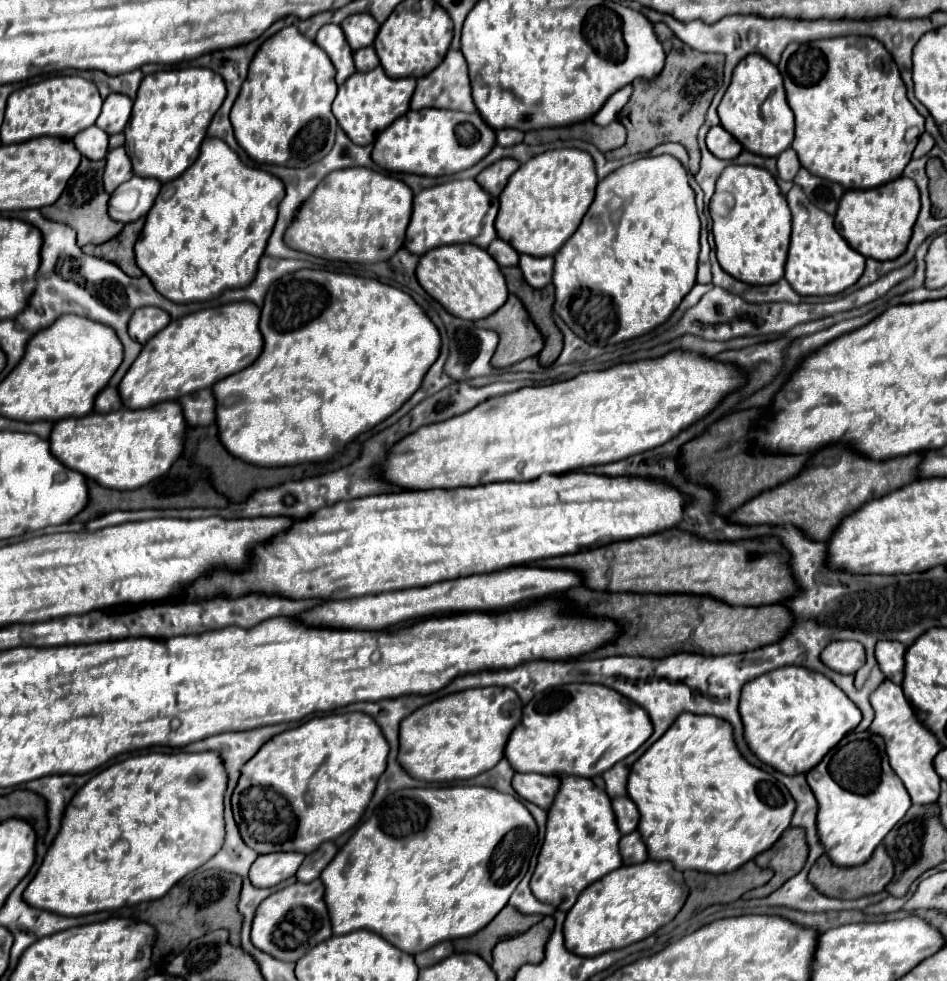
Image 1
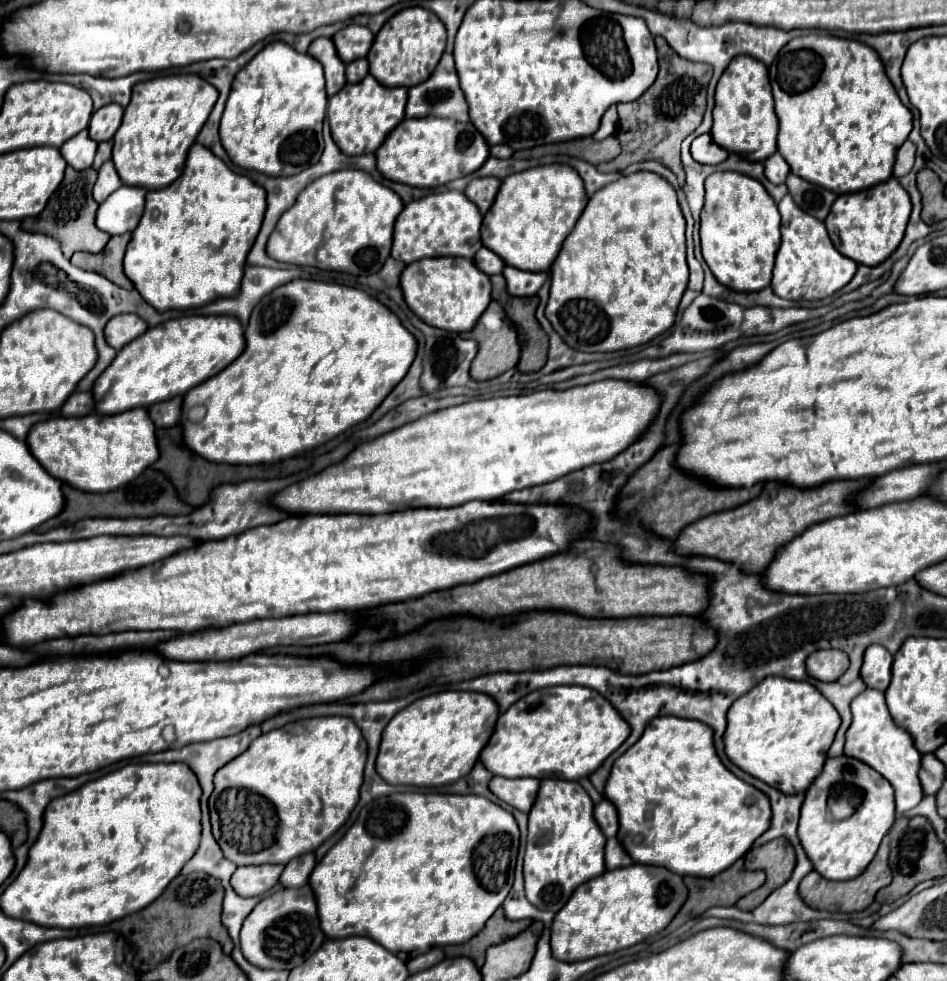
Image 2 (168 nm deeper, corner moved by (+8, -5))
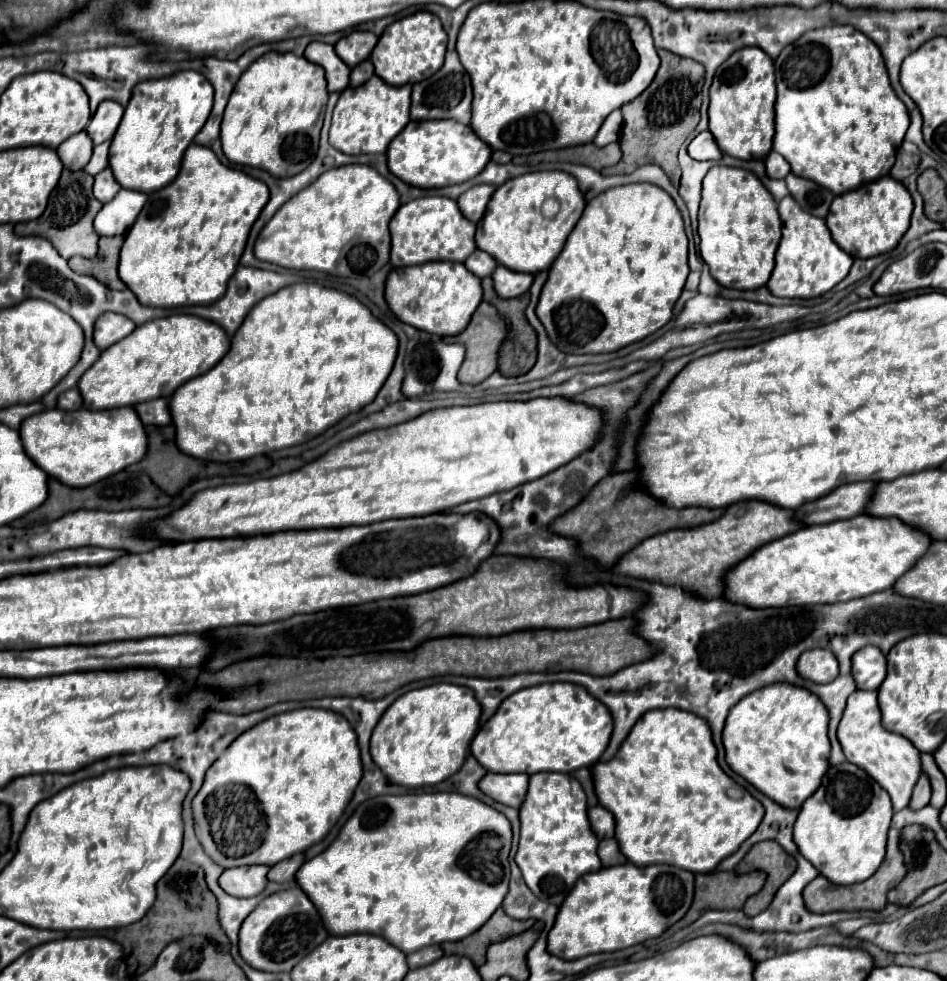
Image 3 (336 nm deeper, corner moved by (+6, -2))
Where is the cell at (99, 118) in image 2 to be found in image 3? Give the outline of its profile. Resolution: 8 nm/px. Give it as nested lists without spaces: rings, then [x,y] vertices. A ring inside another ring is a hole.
[[[102,102],[96,110],[96,114],[92,116],[86,132],[90,134],[94,144],[102,144],[106,140],[112,140],[112,136],[118,130],[118,124],[122,120],[124,108],[118,102]]]

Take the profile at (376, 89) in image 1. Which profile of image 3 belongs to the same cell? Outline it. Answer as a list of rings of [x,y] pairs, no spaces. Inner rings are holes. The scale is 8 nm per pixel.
[[[372,76],[358,88],[348,88],[340,94],[340,100],[332,114],[330,142],[336,150],[346,154],[382,154],[390,140],[408,124],[410,86],[390,86],[378,76]]]

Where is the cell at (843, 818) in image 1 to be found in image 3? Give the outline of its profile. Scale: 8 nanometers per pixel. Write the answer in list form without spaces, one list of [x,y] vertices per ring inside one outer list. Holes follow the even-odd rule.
[[[844,762],[840,766],[830,766],[820,788],[800,808],[794,824],[794,842],[800,854],[830,882],[840,886],[864,882],[884,860],[892,802],[888,792],[876,784],[878,782],[868,778],[856,764]]]

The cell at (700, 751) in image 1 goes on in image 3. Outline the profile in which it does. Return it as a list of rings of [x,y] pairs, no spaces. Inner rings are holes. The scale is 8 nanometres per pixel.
[[[678,708],[646,712],[622,742],[612,762],[592,766],[592,776],[600,804],[616,814],[616,840],[620,842],[620,850],[638,866],[670,864],[688,872],[714,872],[724,858],[732,856],[756,832],[764,818],[764,806],[718,766],[710,724]]]

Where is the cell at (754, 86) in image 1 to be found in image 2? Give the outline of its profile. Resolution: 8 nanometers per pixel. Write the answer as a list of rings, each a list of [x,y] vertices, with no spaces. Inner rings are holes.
[[[748,55],[734,57],[716,85],[716,105],[712,115],[714,125],[710,129],[710,135],[714,137],[716,145],[730,153],[736,153],[746,161],[764,161],[770,157],[770,153],[776,151],[778,119],[774,113],[766,65]]]

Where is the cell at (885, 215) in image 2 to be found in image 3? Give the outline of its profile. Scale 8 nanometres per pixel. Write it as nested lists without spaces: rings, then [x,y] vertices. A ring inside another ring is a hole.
[[[884,176],[876,182],[864,184],[848,194],[840,194],[832,202],[832,210],[826,216],[826,226],[834,242],[850,256],[870,258],[892,250],[910,226],[914,204],[910,192],[902,182],[892,176]]]

